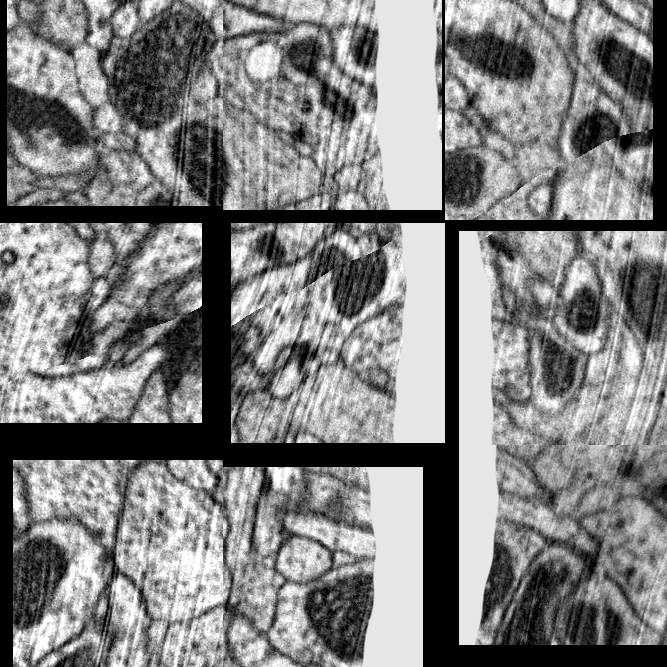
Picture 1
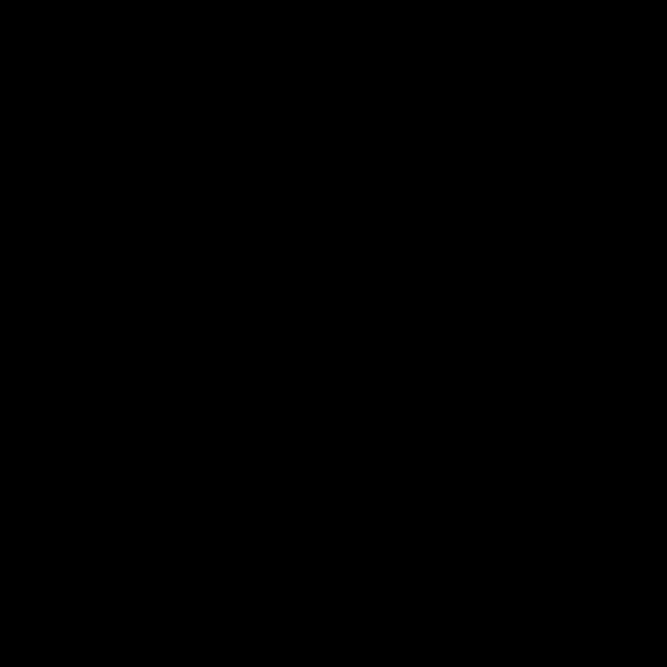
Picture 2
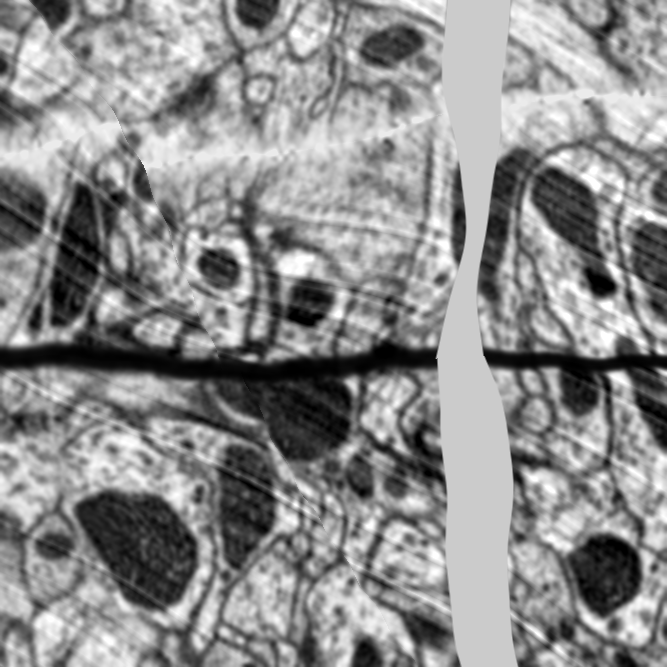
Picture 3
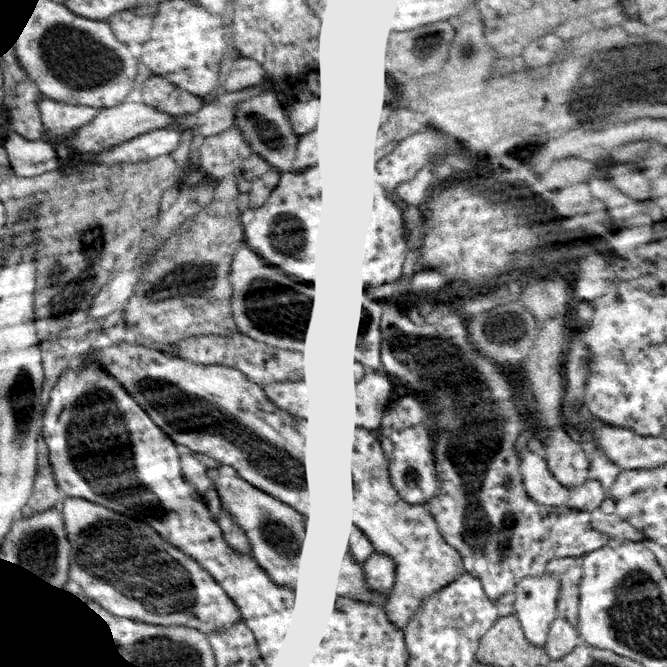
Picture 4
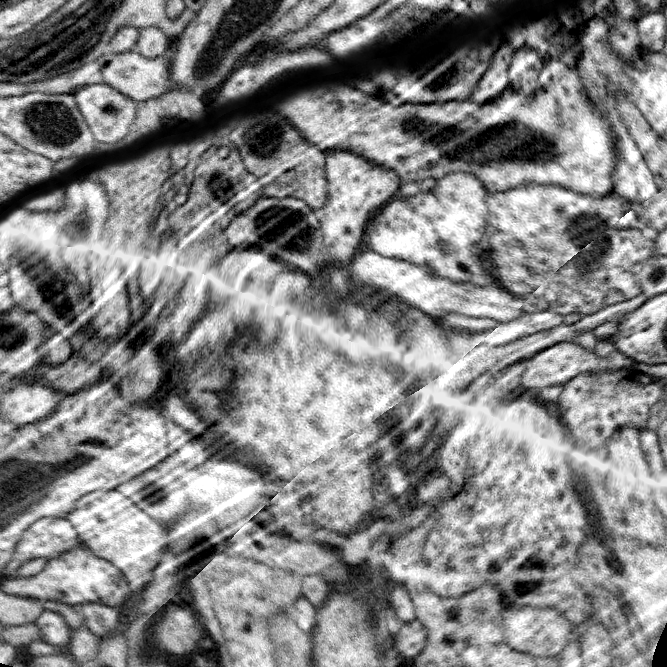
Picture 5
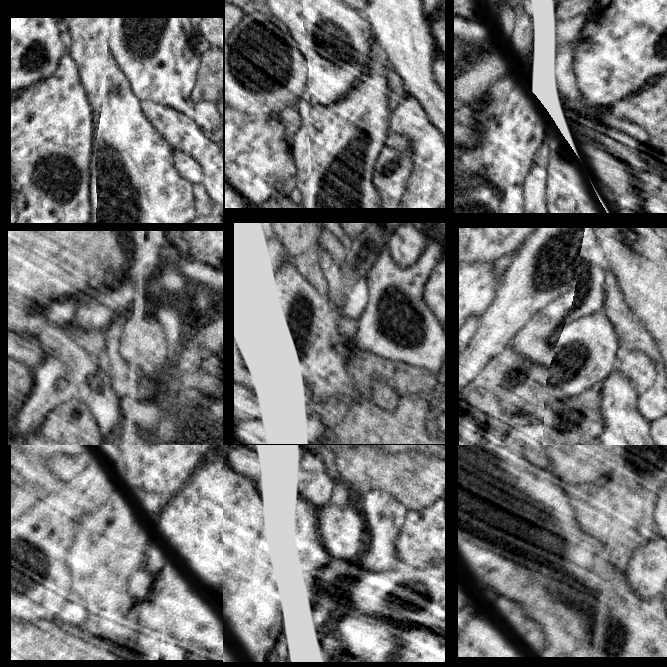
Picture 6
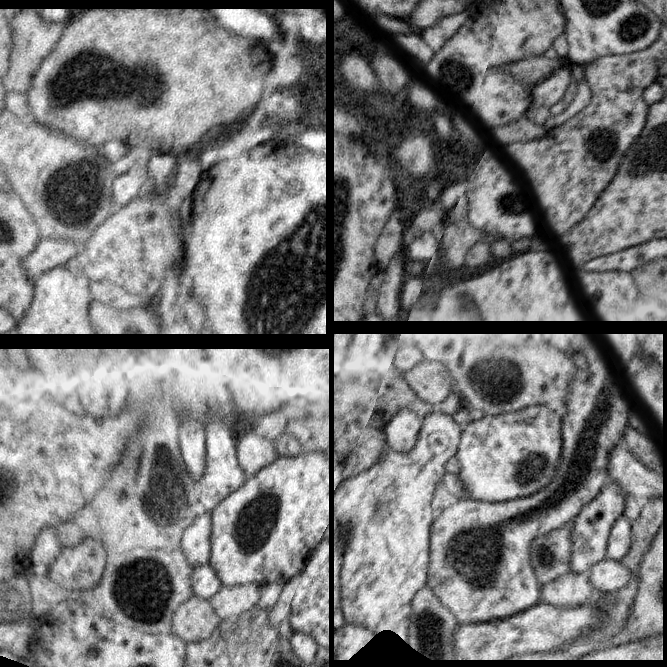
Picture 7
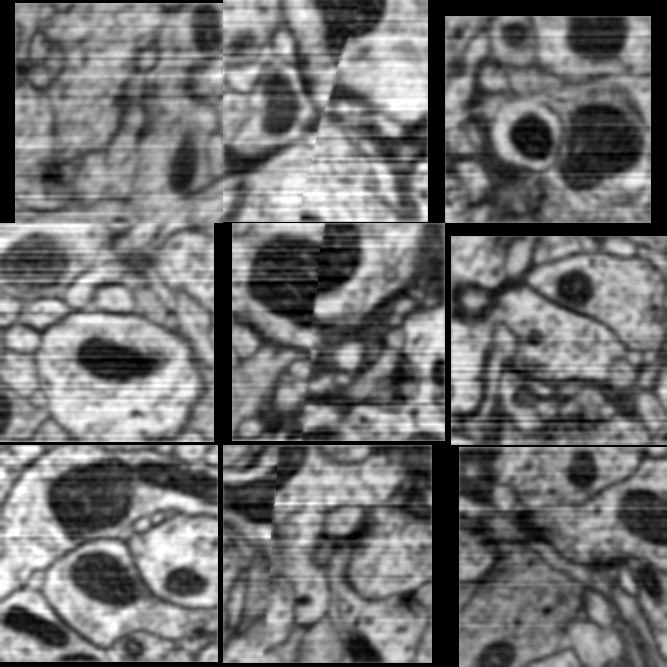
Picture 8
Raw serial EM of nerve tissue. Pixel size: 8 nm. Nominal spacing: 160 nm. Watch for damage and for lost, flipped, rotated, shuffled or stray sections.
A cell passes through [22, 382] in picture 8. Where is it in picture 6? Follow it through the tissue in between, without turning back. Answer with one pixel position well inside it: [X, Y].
[308, 266]

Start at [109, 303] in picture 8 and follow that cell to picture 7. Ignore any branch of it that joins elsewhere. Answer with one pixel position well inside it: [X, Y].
[253, 452]

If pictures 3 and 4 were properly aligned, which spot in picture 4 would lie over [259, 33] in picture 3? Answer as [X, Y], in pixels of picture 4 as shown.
[141, 86]

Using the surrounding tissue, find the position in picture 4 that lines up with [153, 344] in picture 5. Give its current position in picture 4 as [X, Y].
[269, 150]

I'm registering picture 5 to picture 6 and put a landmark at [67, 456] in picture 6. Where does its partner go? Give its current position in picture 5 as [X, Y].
[179, 556]

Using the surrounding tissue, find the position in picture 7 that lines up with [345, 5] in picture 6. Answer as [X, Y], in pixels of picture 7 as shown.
[545, 496]

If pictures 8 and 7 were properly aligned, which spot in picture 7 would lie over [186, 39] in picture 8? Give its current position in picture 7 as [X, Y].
[23, 261]

